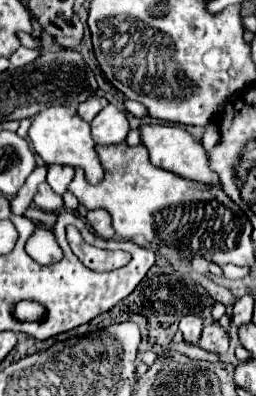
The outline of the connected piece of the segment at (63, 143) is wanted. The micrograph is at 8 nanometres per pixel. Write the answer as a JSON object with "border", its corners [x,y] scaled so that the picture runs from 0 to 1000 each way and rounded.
{"border":[[[199,268],[121,298],[113,348],[129,359],[137,384],[184,409],[184,414],[270,414],[270,419],[316,419],[355,455],[402,449],[402,424],[387,414],[387,399],[363,379],[363,354],[348,338],[348,308],[309,298],[301,278],[270,268]]]}

